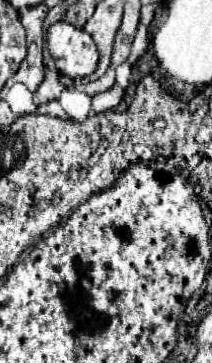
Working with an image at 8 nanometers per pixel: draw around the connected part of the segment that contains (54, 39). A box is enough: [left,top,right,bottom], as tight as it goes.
[47,22,99,78]

